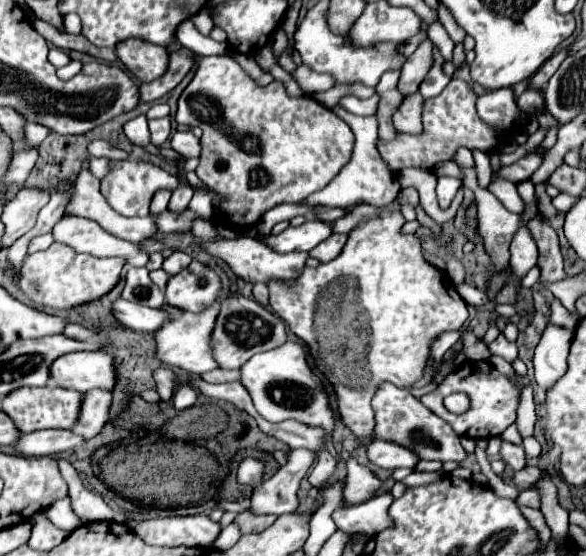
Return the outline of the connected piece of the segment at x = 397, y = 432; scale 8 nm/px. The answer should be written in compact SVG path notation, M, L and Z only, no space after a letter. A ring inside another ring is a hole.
M382 383L374 397L372 397L372 409L376 415L376 437L394 441L398 445L404 445L412 451L416 451L422 459L438 459L438 461L462 461L468 453L460 445L460 437L450 429L446 421L442 421L438 415L434 415L428 407L420 403L410 391L400 389L392 383Z

